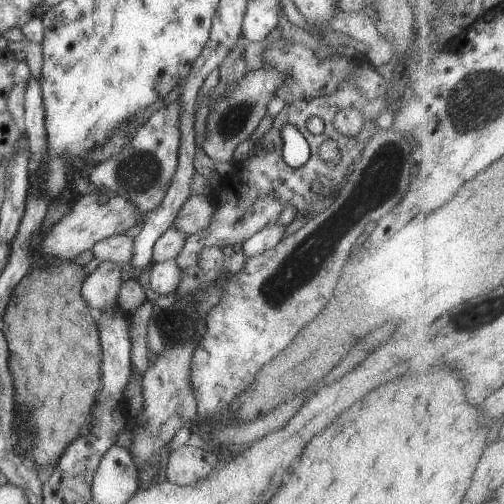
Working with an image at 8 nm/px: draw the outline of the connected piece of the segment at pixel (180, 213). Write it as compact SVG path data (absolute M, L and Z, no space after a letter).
M190 195L177 210L172 227L177 232L183 232L186 236L196 234L209 226L212 215L213 205L206 196Z

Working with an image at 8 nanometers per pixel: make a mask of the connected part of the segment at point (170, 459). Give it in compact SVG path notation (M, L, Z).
M183 444L168 452L165 458L166 481L176 486L193 484L193 482L205 478L213 470L219 462L219 455Z

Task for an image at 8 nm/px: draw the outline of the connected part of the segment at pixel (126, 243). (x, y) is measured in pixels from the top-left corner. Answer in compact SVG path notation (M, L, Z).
M132 233L117 234L93 244L89 251L93 258L101 261L115 262L119 266L131 260L133 254Z

